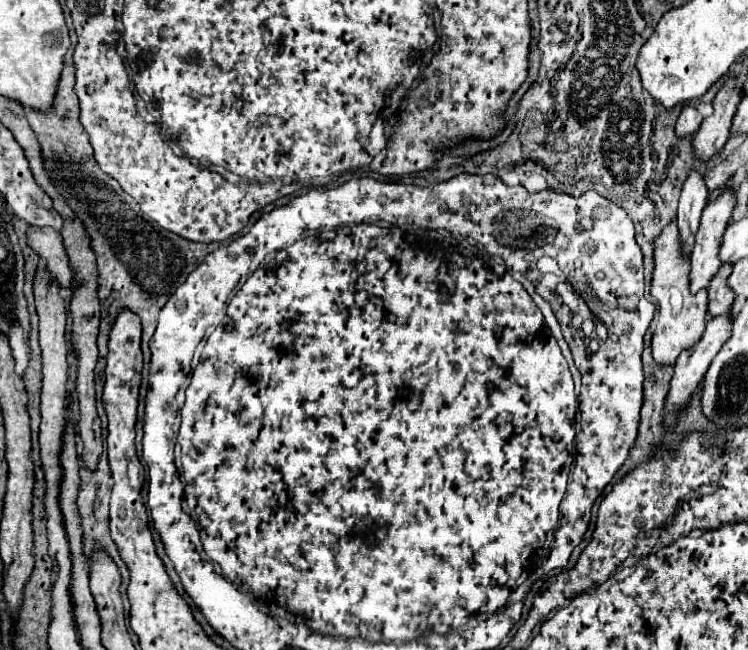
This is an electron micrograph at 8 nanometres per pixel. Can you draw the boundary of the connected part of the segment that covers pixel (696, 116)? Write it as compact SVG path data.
M684 106L678 120L676 120L676 134L678 136L690 136L694 134L702 124L702 116L694 106Z

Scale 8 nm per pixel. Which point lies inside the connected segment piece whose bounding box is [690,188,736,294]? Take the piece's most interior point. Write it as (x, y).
(704, 256)

